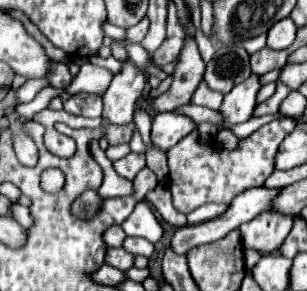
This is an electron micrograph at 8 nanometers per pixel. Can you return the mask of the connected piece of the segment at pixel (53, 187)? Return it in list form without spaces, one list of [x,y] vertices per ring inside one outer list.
[[[46,170],[42,174],[42,188],[46,192],[58,192],[64,184],[64,174],[60,170]]]

